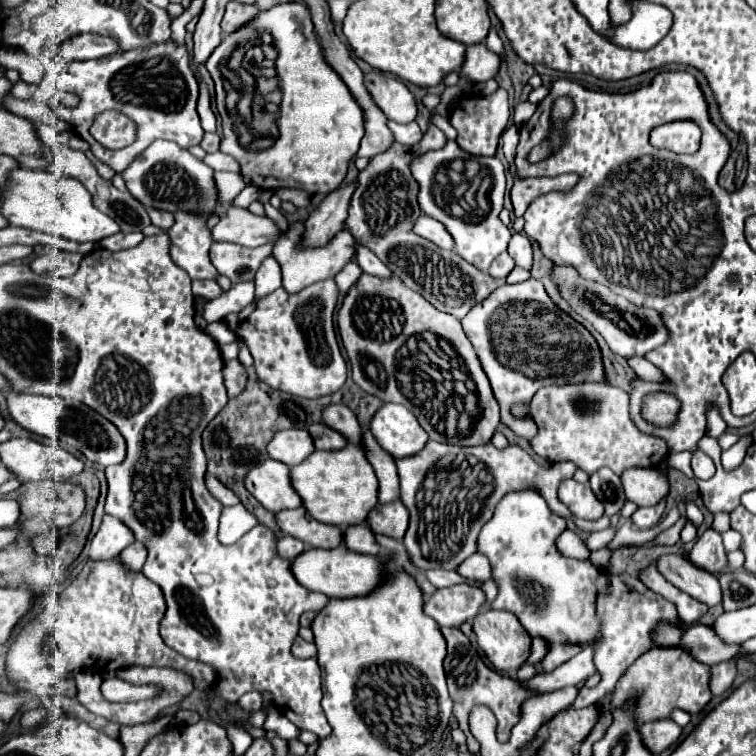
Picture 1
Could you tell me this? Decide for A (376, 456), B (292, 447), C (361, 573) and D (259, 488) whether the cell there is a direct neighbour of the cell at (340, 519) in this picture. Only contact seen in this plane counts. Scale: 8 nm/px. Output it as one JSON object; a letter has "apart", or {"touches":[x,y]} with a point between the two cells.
{"A":{"touches":[374,474]},"B":{"touches":[303,460]},"C":"apart","D":{"touches":[293,488]}}

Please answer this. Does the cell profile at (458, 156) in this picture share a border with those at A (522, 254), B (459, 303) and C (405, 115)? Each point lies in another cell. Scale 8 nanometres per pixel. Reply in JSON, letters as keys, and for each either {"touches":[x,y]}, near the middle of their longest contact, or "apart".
{"A":{"touches":[508,241]},"B":{"touches":[416,179]},"C":"apart"}

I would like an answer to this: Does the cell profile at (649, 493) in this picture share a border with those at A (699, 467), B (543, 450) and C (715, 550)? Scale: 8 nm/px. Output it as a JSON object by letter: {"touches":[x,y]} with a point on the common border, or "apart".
{"A":"apart","B":{"touches":[637,466]},"C":"apart"}

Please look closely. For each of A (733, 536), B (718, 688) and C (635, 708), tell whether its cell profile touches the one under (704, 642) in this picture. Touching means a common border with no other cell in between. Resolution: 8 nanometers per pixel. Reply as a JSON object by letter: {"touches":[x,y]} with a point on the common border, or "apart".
{"A":"apart","B":{"touches":[725,660]},"C":{"touches":[692,656]}}

